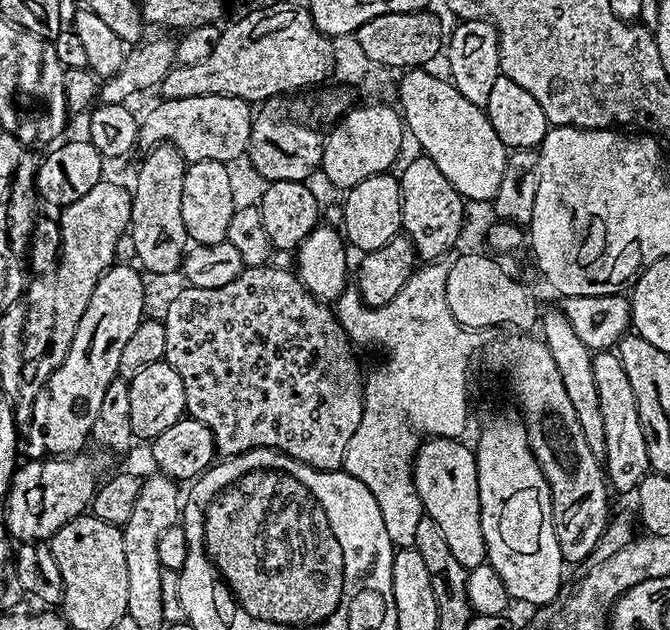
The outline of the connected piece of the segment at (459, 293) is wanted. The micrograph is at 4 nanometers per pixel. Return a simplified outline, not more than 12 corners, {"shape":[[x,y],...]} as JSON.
{"shape":[[472,252],[448,267],[446,300],[464,328],[540,320],[533,290]]}

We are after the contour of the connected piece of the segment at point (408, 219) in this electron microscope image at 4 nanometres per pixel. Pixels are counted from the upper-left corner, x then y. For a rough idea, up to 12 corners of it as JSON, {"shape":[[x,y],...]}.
{"shape":[[429,156],[399,173],[402,232],[421,261],[460,240],[466,200]]}

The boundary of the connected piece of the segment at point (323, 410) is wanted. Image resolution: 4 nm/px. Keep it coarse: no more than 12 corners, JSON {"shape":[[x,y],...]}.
{"shape":[[295,271],[184,286],[163,361],[221,457],[343,469],[366,376]]}

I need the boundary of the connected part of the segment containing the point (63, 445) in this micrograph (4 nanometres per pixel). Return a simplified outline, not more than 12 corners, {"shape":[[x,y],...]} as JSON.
{"shape":[[108,269],[27,425],[34,460],[89,439],[122,349],[144,280]]}

